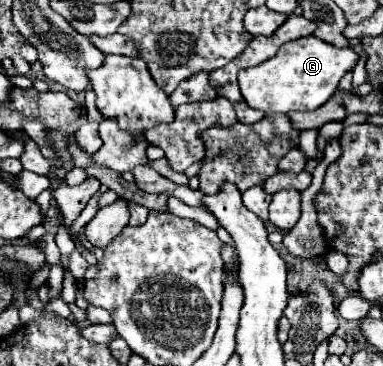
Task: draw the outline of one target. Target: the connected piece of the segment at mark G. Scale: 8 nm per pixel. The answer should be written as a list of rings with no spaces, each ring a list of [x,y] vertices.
[[[309,35],[305,39],[285,43],[275,57],[269,61],[243,69],[239,73],[241,95],[245,97],[251,109],[271,113],[291,113],[291,111],[313,111],[321,107],[337,89],[339,79],[351,71],[357,63],[359,55],[351,47],[331,47]]]

